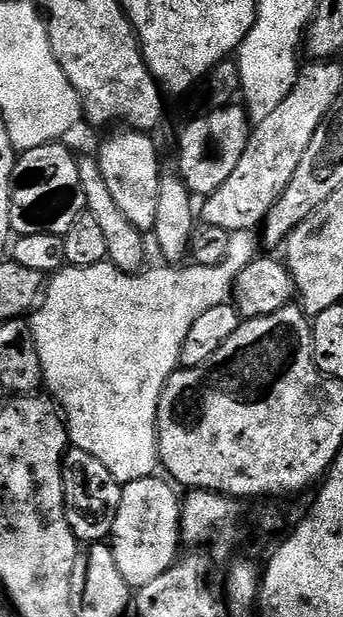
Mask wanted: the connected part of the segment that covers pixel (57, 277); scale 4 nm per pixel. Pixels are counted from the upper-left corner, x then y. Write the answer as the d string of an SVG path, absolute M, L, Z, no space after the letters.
M235 231L231 234L231 249L227 253L227 257L223 257L223 261L219 261L219 265L199 265L198 263L188 265L189 267L185 267L186 265L161 265L165 267L151 268L152 266L150 266L140 273L130 273L120 271L113 263L106 261L86 267L66 265L48 280L43 298L31 315L33 332L41 357L44 386L46 388L49 386L47 388L48 394L60 403L62 412L67 416L72 446L79 447L99 457L123 485L158 474L159 464L161 463L161 446L159 445L159 431L157 430L157 414L159 413L163 389L174 371L178 370L183 353L183 343L187 341L187 333L190 332L191 325L195 325L195 321L202 313L207 313L207 309L230 302L233 286L239 277L239 273L243 273L243 269L247 269L247 265L251 265L251 261L255 261L259 257L257 243L259 247L257 231Z

